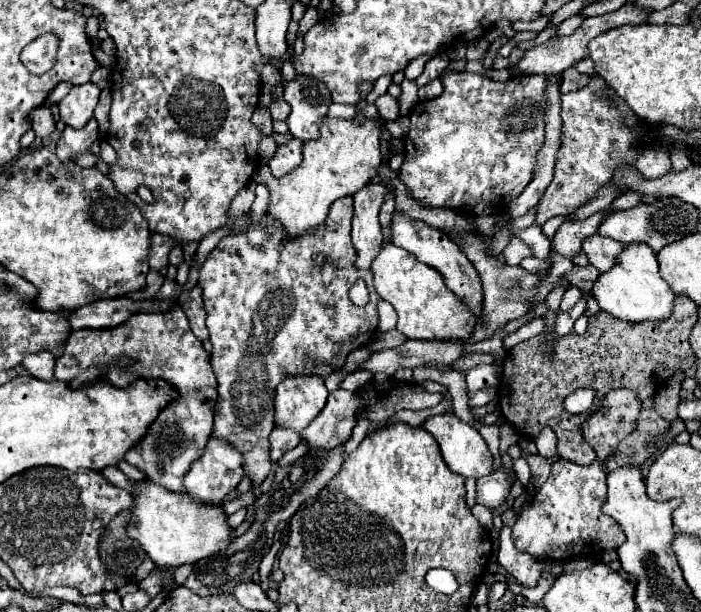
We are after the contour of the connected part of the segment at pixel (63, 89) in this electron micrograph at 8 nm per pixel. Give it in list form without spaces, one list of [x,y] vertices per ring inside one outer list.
[[[60,83],[60,85],[58,85],[58,87],[48,95],[46,105],[56,105],[56,103],[58,103],[58,101],[60,101],[68,91],[70,91],[70,87],[72,87],[70,83]]]

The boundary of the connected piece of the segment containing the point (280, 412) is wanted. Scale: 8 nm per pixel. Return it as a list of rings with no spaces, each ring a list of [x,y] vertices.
[[[288,375],[280,381],[274,397],[274,423],[300,433],[322,411],[328,399],[324,377]]]

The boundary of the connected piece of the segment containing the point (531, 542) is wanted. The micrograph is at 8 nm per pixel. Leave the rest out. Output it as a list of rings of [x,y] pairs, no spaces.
[[[558,459],[552,463],[550,477],[542,489],[518,515],[518,521],[512,527],[512,541],[518,551],[536,555],[544,561],[566,561],[580,557],[584,551],[592,555],[594,551],[618,549],[626,541],[626,535],[614,519],[600,511],[604,501],[606,473],[600,469],[600,463],[580,467],[576,463]]]

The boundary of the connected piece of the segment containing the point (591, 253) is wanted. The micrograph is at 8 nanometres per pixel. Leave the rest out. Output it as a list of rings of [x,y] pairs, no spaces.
[[[598,233],[586,237],[586,241],[582,243],[582,251],[588,255],[588,261],[598,271],[608,271],[614,265],[614,261],[618,259],[618,255],[622,253],[622,249],[624,249],[622,243],[602,237]]]

